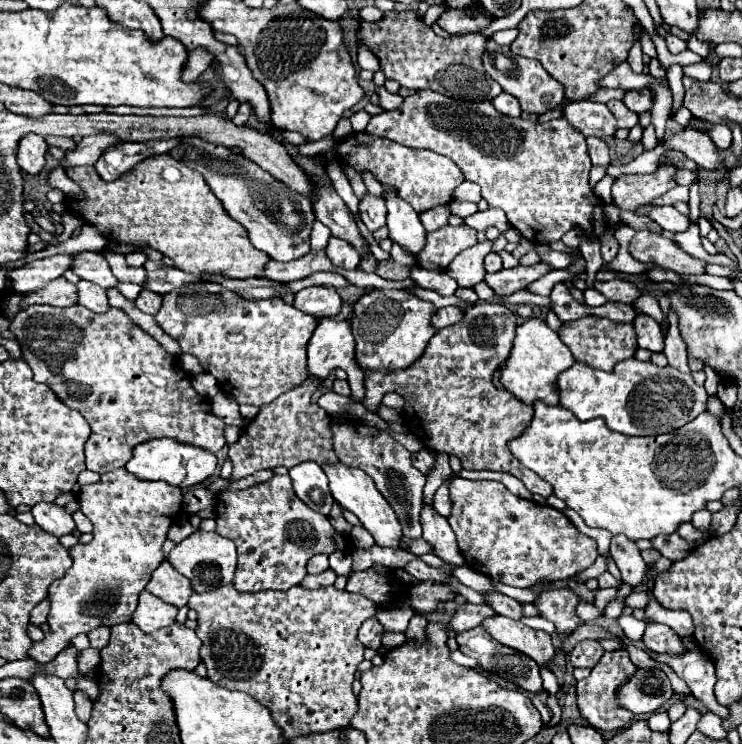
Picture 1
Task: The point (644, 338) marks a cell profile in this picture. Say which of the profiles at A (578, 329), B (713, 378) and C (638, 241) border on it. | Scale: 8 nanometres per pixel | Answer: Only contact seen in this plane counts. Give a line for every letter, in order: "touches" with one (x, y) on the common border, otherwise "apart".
A: touches (635, 334)
B: apart
C: apart

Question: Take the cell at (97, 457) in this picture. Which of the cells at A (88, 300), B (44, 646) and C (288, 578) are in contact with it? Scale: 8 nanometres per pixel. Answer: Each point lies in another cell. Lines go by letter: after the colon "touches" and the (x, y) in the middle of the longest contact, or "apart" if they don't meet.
A: touches (92, 310)
B: touches (112, 470)
C: apart

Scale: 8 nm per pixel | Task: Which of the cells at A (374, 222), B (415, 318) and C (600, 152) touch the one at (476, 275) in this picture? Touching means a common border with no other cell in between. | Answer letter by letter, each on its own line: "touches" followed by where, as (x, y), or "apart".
A: apart
B: apart
C: apart

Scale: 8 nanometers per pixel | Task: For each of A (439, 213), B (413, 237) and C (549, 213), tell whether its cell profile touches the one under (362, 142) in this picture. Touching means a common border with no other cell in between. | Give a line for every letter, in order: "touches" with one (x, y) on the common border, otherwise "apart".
A: touches (433, 206)
B: touches (403, 198)
C: touches (419, 148)

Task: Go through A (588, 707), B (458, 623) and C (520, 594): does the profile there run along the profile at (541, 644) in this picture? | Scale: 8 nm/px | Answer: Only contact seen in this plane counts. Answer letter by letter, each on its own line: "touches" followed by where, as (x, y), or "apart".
A: apart
B: touches (486, 618)
C: apart

